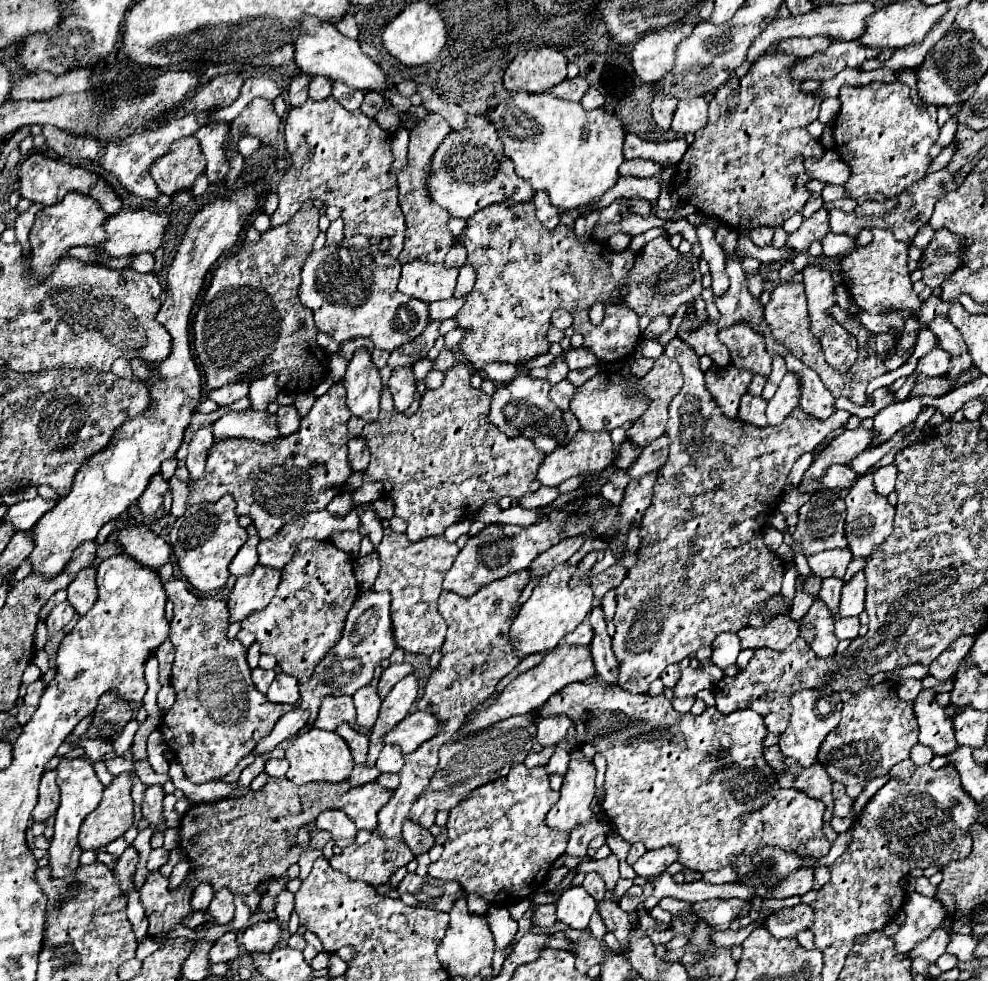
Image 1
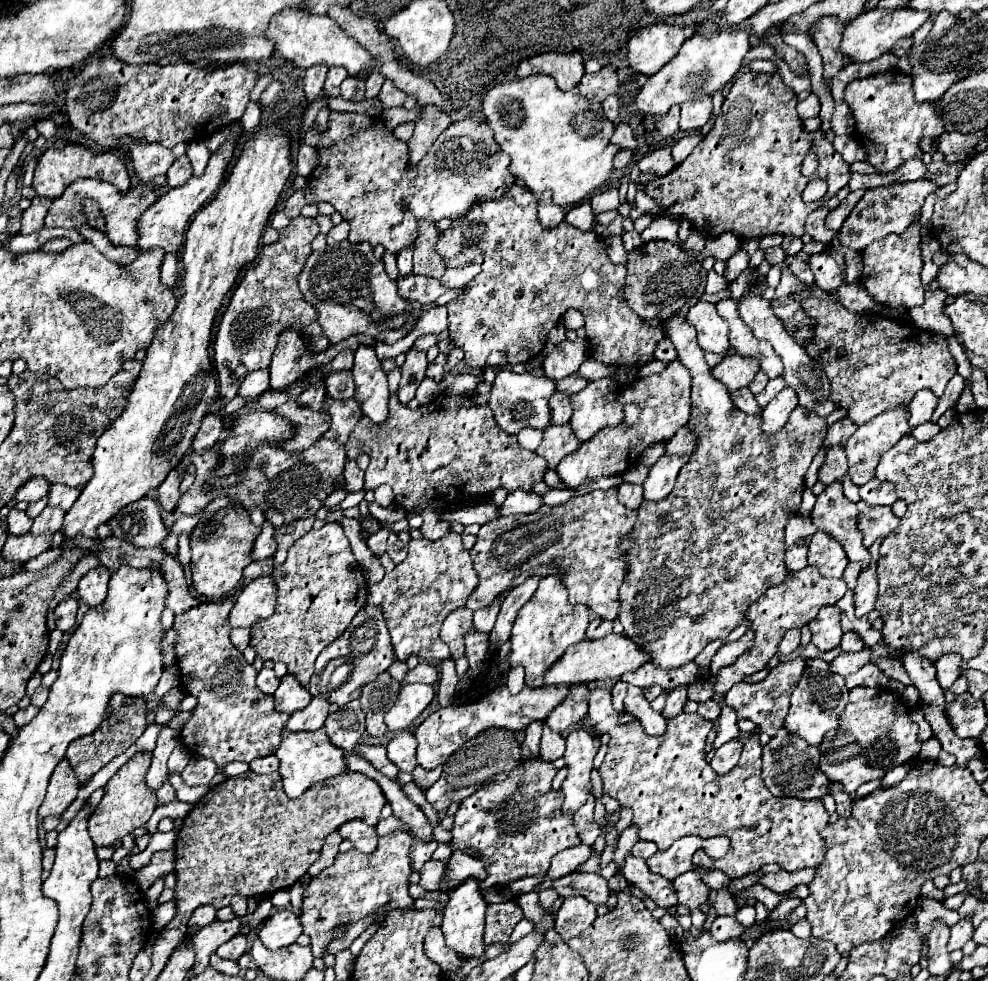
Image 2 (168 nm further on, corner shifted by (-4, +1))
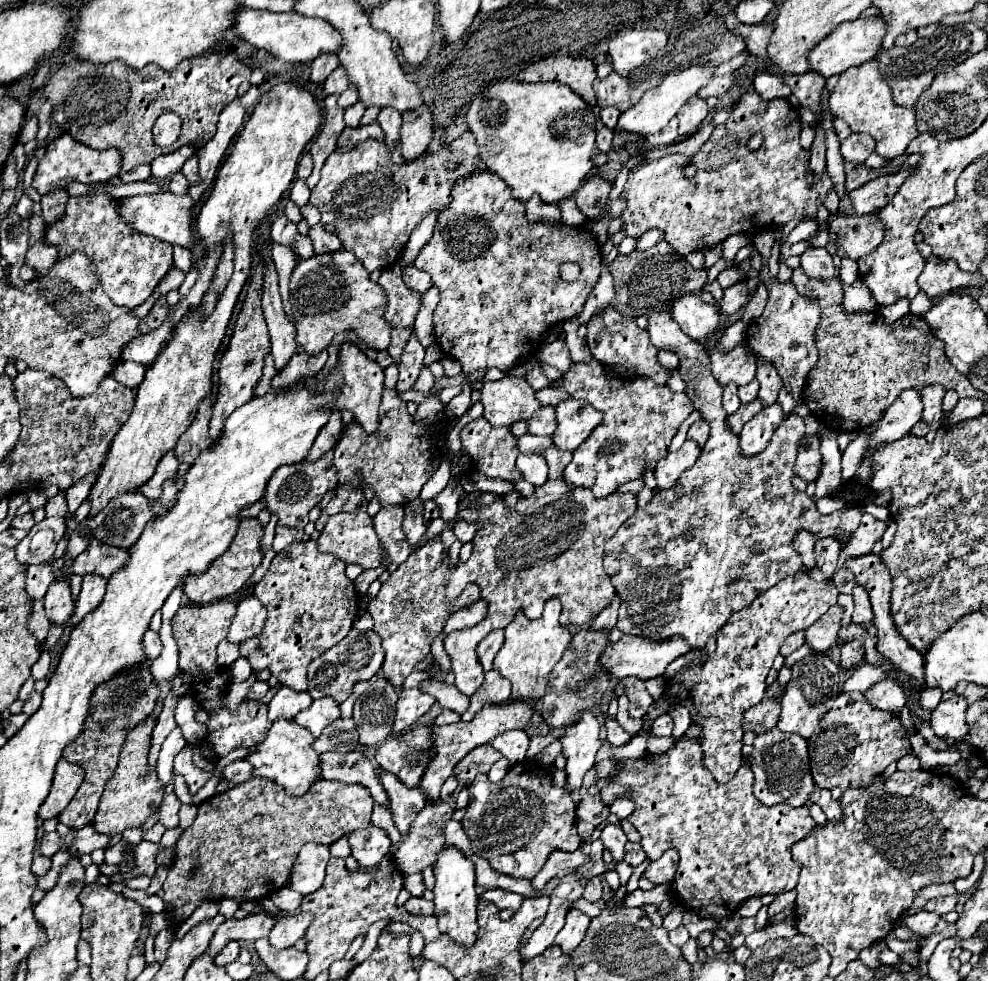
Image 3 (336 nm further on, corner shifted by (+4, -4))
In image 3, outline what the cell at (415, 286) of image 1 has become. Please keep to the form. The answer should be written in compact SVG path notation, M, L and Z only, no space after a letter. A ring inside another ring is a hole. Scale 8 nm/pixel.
M396 265L384 269L378 283L384 289L386 299L388 299L386 311L384 311L386 321L396 329L412 327L416 313L422 305L422 295L416 293L416 291L410 291L404 285L402 277L396 275Z

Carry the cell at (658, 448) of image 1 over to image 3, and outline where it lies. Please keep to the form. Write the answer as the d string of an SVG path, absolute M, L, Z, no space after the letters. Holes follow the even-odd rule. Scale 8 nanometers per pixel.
M698 419L698 421L690 427L690 431L688 431L688 437L694 439L694 441L698 441L700 447L704 447L704 443L708 441L708 435L710 435L710 425L708 425L706 419Z

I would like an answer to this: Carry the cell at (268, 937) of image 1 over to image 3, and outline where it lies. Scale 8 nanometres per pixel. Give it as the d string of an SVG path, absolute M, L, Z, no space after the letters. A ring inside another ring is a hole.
M300 911L298 915L286 915L280 917L278 923L274 925L274 929L270 931L268 939L276 949L284 949L284 947L292 947L298 939L304 937L308 925L314 921L312 913L304 913Z

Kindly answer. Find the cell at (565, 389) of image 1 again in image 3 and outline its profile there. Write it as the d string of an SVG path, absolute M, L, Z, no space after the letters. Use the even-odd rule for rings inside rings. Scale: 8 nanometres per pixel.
M542 407L528 421L528 433L530 435L552 435L554 431L556 431L554 407Z

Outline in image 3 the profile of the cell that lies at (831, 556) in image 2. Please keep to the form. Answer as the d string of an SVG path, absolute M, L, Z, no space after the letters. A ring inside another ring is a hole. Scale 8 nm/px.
M818 539L814 551L816 551L818 569L822 569L828 577L832 577L834 571L836 571L838 555L840 555L840 551L842 551L840 541L836 541L836 539Z

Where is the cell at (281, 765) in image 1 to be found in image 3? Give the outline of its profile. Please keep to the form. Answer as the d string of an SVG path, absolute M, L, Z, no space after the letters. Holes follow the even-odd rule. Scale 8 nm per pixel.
M246 759L232 761L232 763L228 763L224 767L222 777L224 777L224 781L230 781L230 783L244 783L244 781L248 781L252 777L252 767L248 765Z

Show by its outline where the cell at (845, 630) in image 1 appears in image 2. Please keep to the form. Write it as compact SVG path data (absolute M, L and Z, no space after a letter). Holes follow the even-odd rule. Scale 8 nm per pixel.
M844 632L840 648L842 648L844 652L858 652L858 650L864 648L864 642L860 640L860 636L856 636L856 632Z

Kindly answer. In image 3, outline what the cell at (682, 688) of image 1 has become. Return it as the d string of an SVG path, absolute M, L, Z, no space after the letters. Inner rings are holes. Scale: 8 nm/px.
M666 713L666 715L658 717L658 719L652 723L652 733L654 733L656 737L670 737L670 735L672 735L672 727L674 727L672 717Z

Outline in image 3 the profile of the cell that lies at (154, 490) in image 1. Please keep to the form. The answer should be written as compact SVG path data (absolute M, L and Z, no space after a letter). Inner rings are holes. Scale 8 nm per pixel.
M168 479L162 487L164 487L164 491L162 491L162 495L160 495L160 503L162 503L166 509L172 509L172 505L174 505L174 501L176 501L178 489L176 489L176 485L174 485L172 479Z

